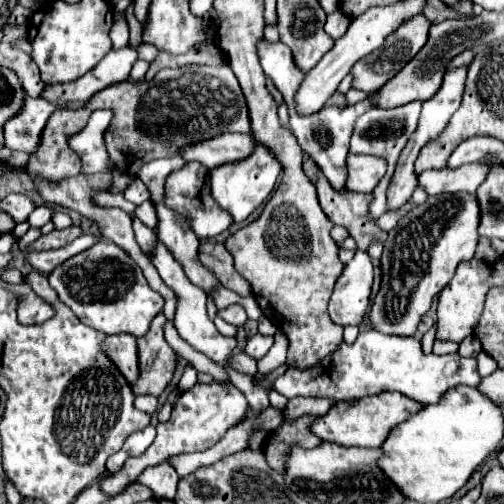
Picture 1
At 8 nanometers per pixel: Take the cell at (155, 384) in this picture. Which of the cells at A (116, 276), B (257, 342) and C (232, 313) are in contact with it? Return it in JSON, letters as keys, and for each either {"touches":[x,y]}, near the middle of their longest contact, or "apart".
{"A":{"touches":[149,326]},"B":"apart","C":"apart"}

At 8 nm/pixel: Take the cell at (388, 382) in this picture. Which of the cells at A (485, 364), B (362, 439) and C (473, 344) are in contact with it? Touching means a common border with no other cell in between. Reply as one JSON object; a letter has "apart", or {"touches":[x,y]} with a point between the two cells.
{"A":{"touches":[477,369]},"B":{"touches":[383,391]},"C":{"touches":[465,357]}}

